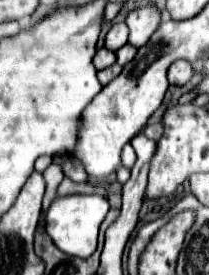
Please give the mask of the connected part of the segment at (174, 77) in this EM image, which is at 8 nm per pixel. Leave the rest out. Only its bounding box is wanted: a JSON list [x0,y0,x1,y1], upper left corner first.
[169,61,193,85]

